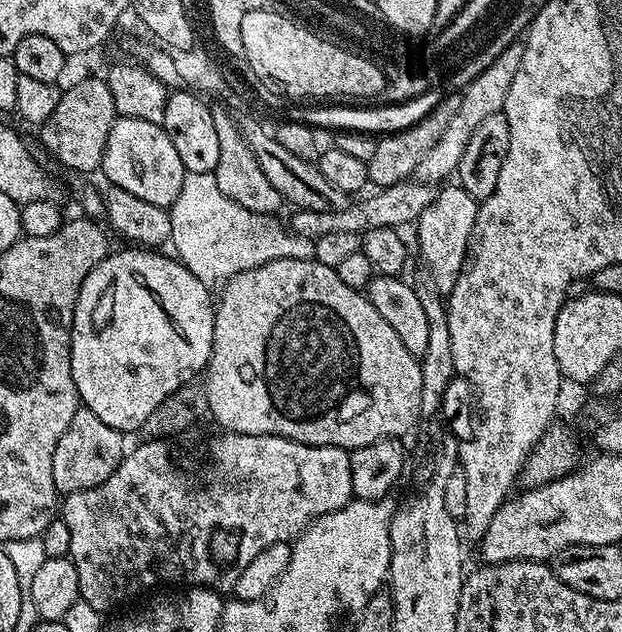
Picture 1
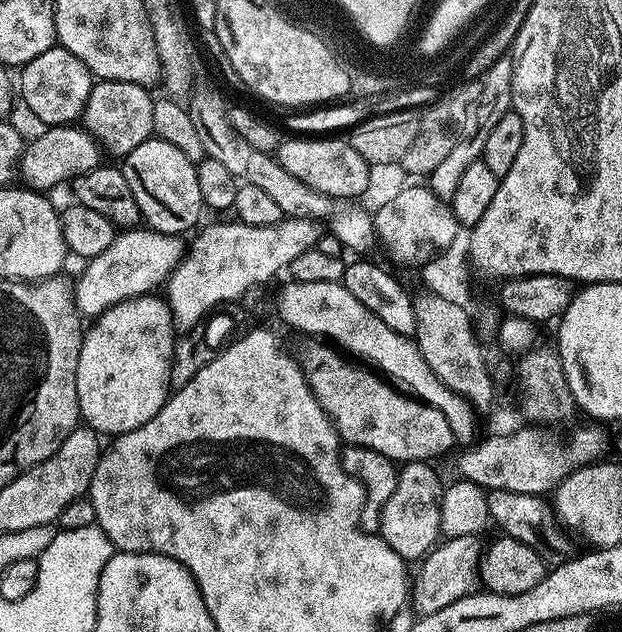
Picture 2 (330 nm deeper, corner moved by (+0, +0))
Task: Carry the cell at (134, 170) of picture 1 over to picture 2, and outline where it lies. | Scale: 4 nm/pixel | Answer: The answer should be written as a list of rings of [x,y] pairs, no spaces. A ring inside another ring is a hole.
[[[155,138],[147,140],[123,157],[122,167],[126,182],[130,182],[130,191],[138,202],[143,223],[151,231],[180,236],[184,232],[191,233],[201,223],[200,215],[205,215],[206,209],[202,189],[198,187],[196,164],[186,158],[178,146]]]

